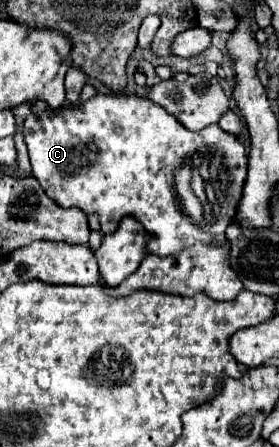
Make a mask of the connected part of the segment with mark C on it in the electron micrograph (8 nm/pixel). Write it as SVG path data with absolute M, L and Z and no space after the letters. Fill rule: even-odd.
M94 95L92 99L66 109L54 117L46 113L30 113L24 121L24 141L30 155L32 175L44 187L46 195L60 207L78 207L86 215L96 213L102 233L114 233L120 219L134 217L144 225L150 235L146 251L158 257L176 257L188 245L200 243L222 243L226 241L224 231L236 215L236 205L242 197L246 181L248 155L242 141L236 135L228 135L218 125L208 125L202 131L184 129L178 119L168 115L160 105L150 103L146 97L134 95ZM184 159L192 159L206 183L206 205L204 221L192 223L184 213L178 213L178 195L174 191L174 171L184 165Z

